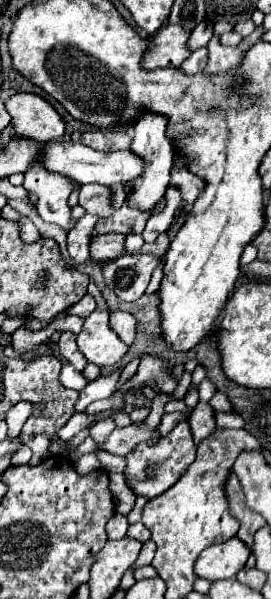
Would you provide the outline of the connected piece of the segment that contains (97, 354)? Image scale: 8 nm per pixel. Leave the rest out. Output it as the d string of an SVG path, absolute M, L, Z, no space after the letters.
M99 310L85 318L85 324L77 336L77 346L83 356L97 366L113 366L129 348L109 328L109 312Z

